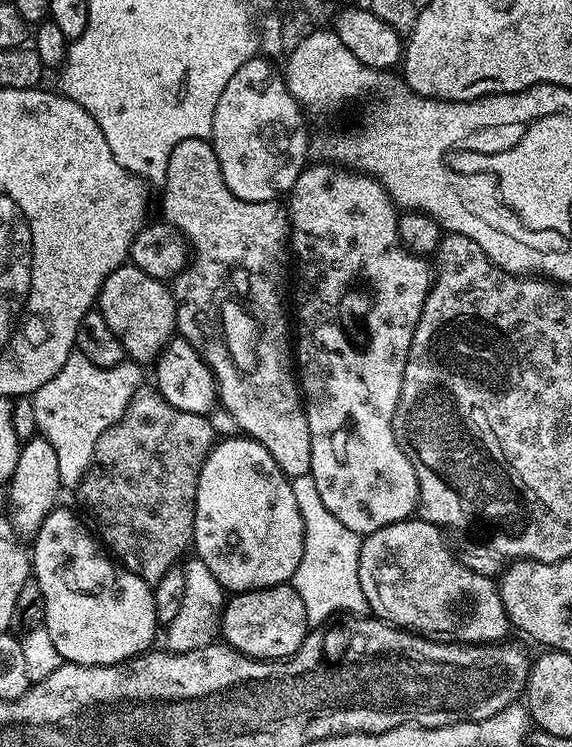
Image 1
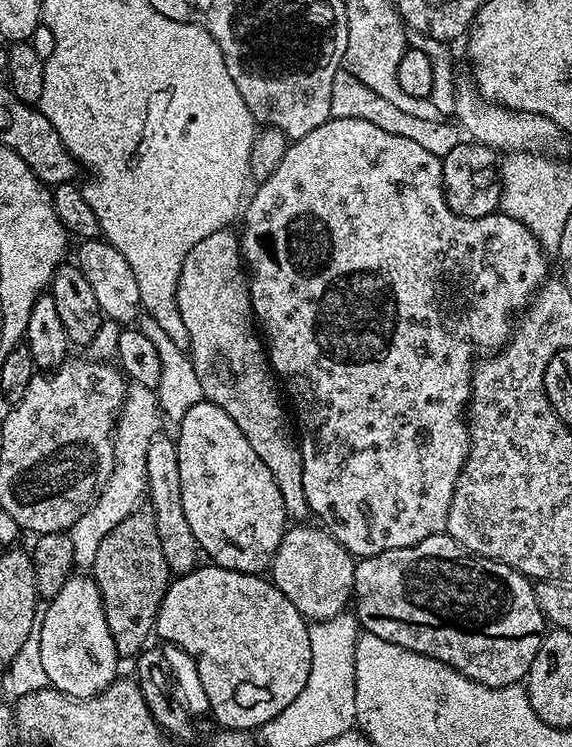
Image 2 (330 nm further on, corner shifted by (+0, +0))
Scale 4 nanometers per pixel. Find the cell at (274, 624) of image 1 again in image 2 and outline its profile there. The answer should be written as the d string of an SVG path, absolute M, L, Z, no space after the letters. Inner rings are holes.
M204 567L177 575L169 583L154 632L157 637L177 644L196 663L196 676L221 729L258 730L282 714L302 694L302 686L310 678L310 624L271 579L229 568Z

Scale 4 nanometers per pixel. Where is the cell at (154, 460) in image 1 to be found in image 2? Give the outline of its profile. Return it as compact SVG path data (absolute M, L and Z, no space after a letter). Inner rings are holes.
M151 510L132 512L130 518L124 518L106 534L102 546L98 546L98 558L94 558L90 575L100 591L117 657L139 656L149 643L148 635L153 635L158 610L170 583L168 563L162 554L162 542L158 542L158 526Z

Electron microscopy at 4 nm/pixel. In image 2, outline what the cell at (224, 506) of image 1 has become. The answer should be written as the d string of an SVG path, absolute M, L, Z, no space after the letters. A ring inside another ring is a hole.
M205 402L194 406L186 413L186 418L182 418L178 422L178 428L180 428L180 433L175 433L174 439L178 450L178 478L182 478L182 510L186 510L186 522L190 522L190 530L194 530L194 538L200 544L201 553L207 559L209 556L212 559L209 561L217 568L229 568L235 572L251 572L253 574L263 573L275 558L275 552L290 524L288 511L282 502L282 493L274 483L270 470L266 470L262 458L258 458L258 454L254 454L254 446L250 446L250 442L246 442L246 434L242 434L242 430L238 430L234 418L230 418L230 414L226 414L226 410L222 410L217 404Z

